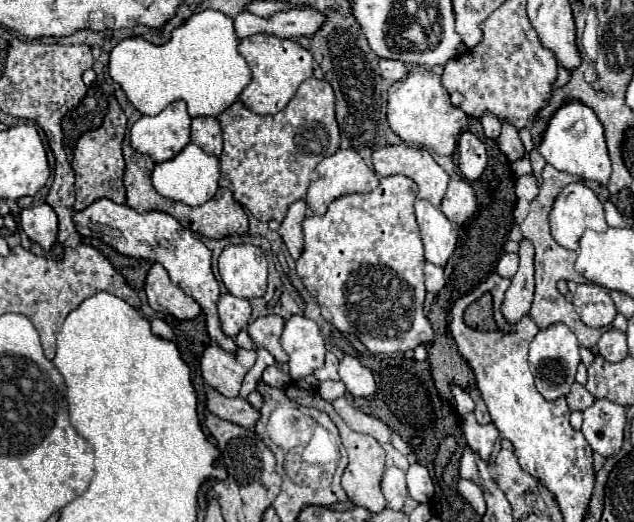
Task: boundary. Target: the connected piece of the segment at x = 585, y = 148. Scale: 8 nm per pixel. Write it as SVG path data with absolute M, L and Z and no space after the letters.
M569 102L555 112L555 116L549 122L549 128L543 134L539 152L547 160L547 164L555 166L561 172L581 176L601 186L607 186L609 182L611 160L609 160L605 138L603 138L603 126L595 118L595 112L581 102Z

